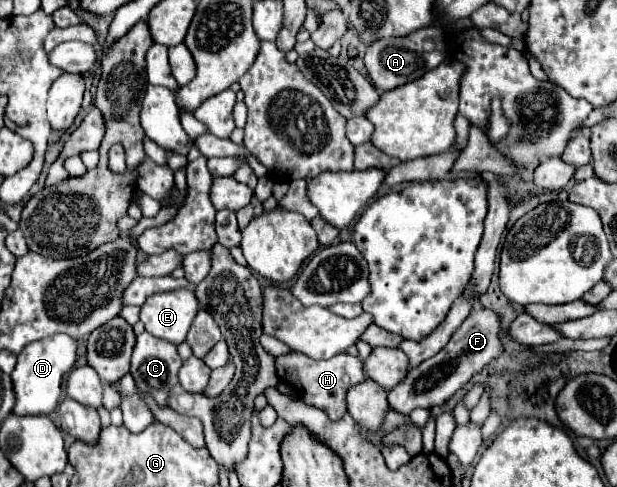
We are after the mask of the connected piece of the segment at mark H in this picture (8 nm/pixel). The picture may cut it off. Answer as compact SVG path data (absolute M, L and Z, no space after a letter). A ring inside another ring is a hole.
M288 352L286 356L276 358L276 372L282 382L290 384L298 392L304 404L320 408L334 422L346 414L346 392L366 380L360 360L350 354L338 354L328 360L312 360L302 356L302 352Z

